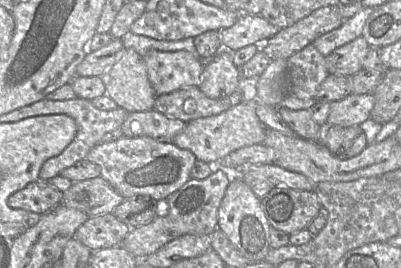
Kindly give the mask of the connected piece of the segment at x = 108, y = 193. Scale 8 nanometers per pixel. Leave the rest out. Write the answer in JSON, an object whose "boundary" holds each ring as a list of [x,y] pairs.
{"boundary":[[[101,176],[80,181],[72,182],[67,191],[63,192],[62,205],[74,208],[94,217],[101,214],[112,213],[114,208],[122,203],[124,198],[119,195]]]}

